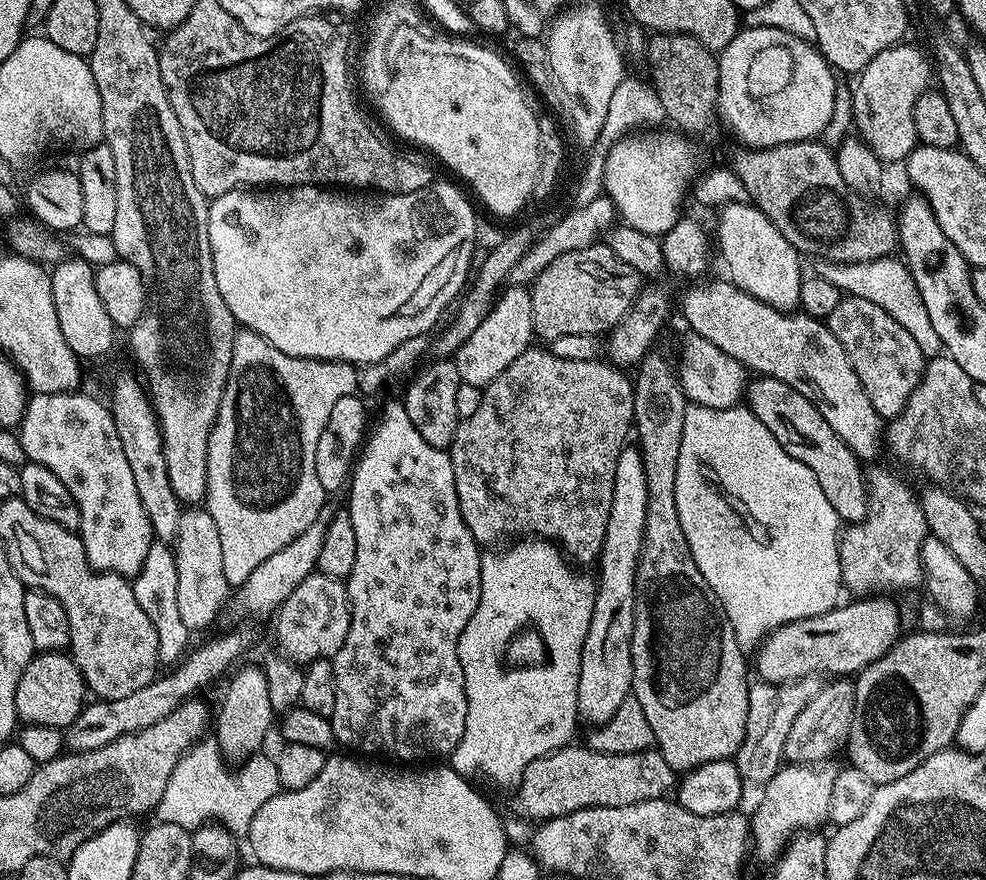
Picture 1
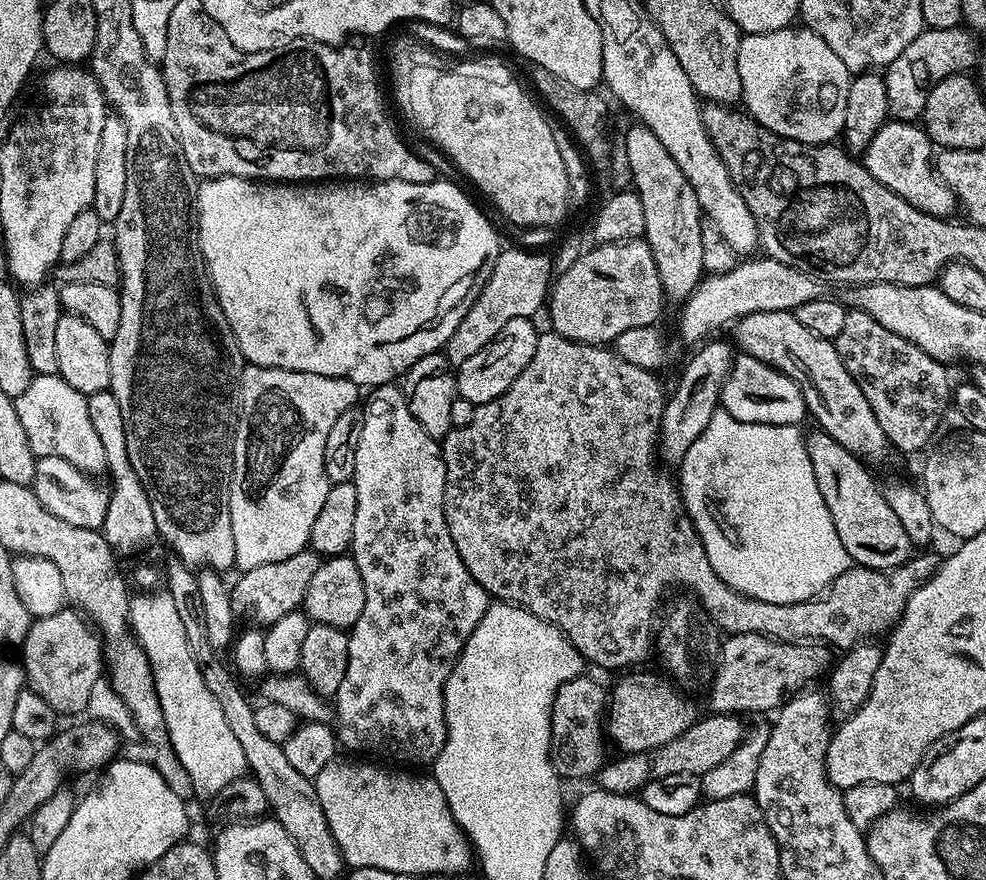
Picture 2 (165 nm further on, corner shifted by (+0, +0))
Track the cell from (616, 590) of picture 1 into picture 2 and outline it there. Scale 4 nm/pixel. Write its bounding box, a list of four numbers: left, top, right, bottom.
[658,338,734,466]

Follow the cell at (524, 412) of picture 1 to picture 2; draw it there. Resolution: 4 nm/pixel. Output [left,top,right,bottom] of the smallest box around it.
[442,330,941,670]

